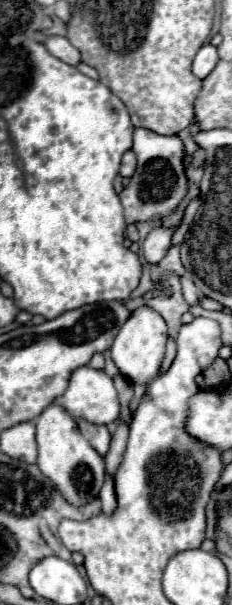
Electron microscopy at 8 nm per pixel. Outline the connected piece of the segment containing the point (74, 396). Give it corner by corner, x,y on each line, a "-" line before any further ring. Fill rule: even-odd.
90,366
74,370
62,396
62,406
72,418
84,418
94,424
108,424
120,416
120,402
112,378
104,370

